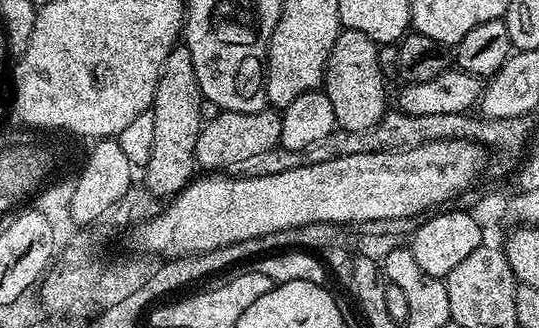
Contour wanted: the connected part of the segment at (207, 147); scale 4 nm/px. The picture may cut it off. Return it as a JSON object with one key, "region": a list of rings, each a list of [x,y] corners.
{"region":[[[266,109],[259,113],[235,113],[223,111],[214,119],[208,120],[195,141],[195,157],[198,168],[205,173],[225,173],[228,167],[240,168],[258,153],[267,153],[267,149],[281,142],[281,116],[276,110]]]}

